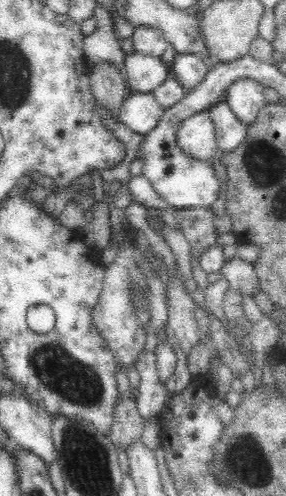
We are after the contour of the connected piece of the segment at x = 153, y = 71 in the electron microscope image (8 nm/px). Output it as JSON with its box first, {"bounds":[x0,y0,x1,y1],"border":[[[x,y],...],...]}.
{"bounds":[124,52,170,93],"border":[[[132,52],[124,54],[127,86],[131,91],[153,93],[170,75],[170,65],[160,57]]]}

